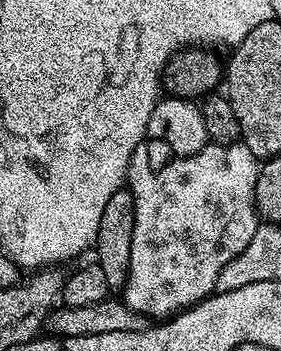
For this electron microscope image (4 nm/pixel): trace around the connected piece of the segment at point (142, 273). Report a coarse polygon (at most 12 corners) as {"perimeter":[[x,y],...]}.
{"perimeter":[[207,142],[126,183],[120,298],[150,321],[215,294],[260,222],[260,161]]}

